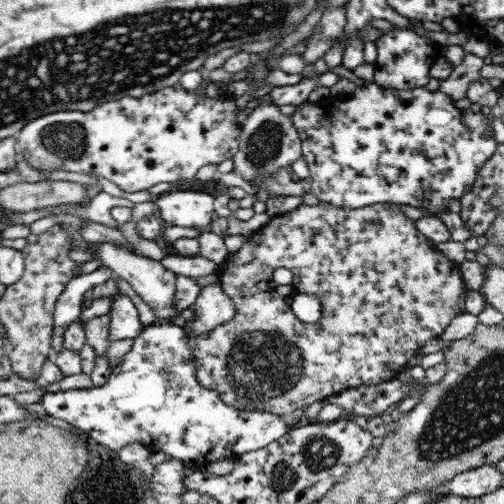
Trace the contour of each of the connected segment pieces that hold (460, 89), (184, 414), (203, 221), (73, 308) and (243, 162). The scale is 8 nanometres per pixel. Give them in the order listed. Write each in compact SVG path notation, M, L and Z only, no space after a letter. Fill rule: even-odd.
M465 53L462 62L454 67L450 76L440 81L439 91L447 94L452 101L466 97L469 84L480 79L480 68L484 66L483 58L472 53Z
M162 323L154 324L154 326L148 326L144 329L144 332L134 339L134 344L130 352L124 354L121 358L120 364L112 369L112 374L108 378L108 381L100 387L92 387L87 389L66 390L60 392L44 392L38 403L45 410L46 416L52 416L52 418L58 418L58 420L64 420L68 424L76 427L86 434L90 434L91 438L100 442L103 446L110 448L116 452L119 449L127 446L128 444L139 442L150 449L150 452L164 452L168 458L178 459L188 462L194 461L201 466L205 466L214 460L220 460L224 458L236 458L242 454L253 452L260 448L266 448L271 443L275 443L276 440L280 440L284 434L289 431L289 426L285 423L281 416L258 411L248 410L236 410L229 407L228 404L222 402L222 399L218 396L218 393L211 392L206 388L203 388L200 383L196 381L196 364L192 359L192 352L188 343L189 337L185 334L185 331L180 326Z
M168 191L153 200L164 223L174 226L207 229L215 215L215 197L204 191Z
M100 265L91 273L72 277L54 310L54 334L51 345L51 358L53 355L63 350L63 339L65 329L70 323L75 322L83 312L82 305L84 300L82 296L88 288L94 288L99 284L104 284L106 280L110 280L114 276L114 272L107 266Z
M266 99L258 100L259 106L250 110L241 124L238 152L233 156L235 167L233 172L250 183L258 176L268 176L282 166L291 166L302 156L302 141L298 129L293 125L291 115L280 111L274 103L266 103Z

